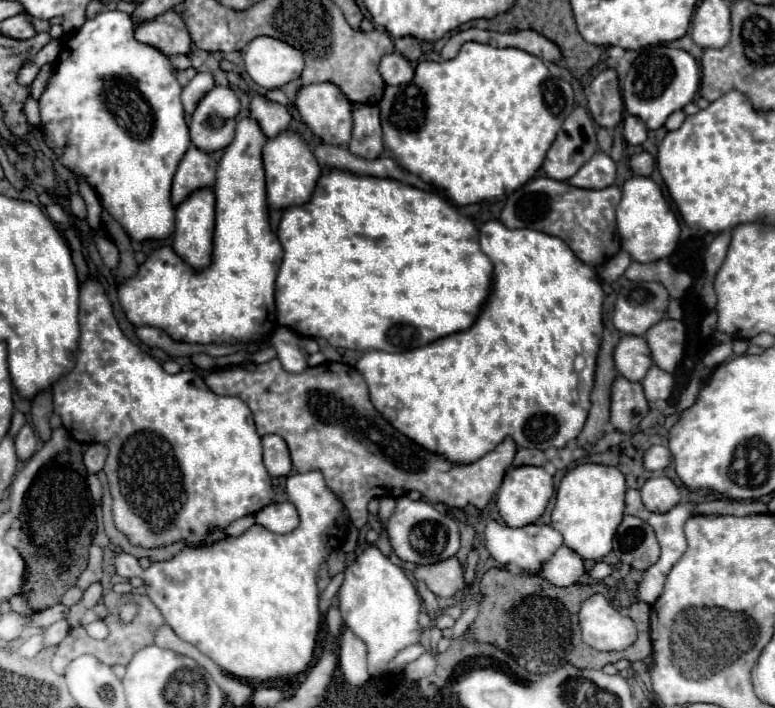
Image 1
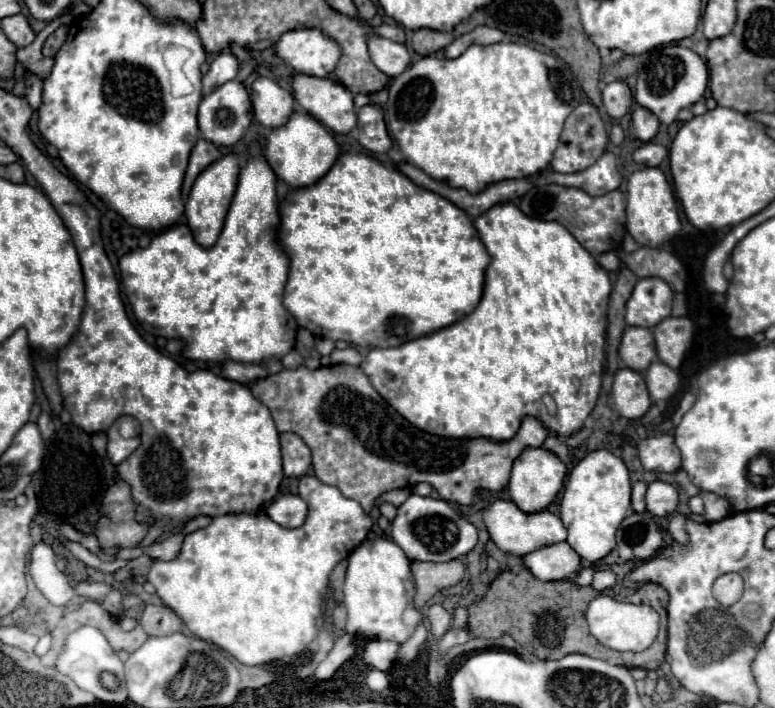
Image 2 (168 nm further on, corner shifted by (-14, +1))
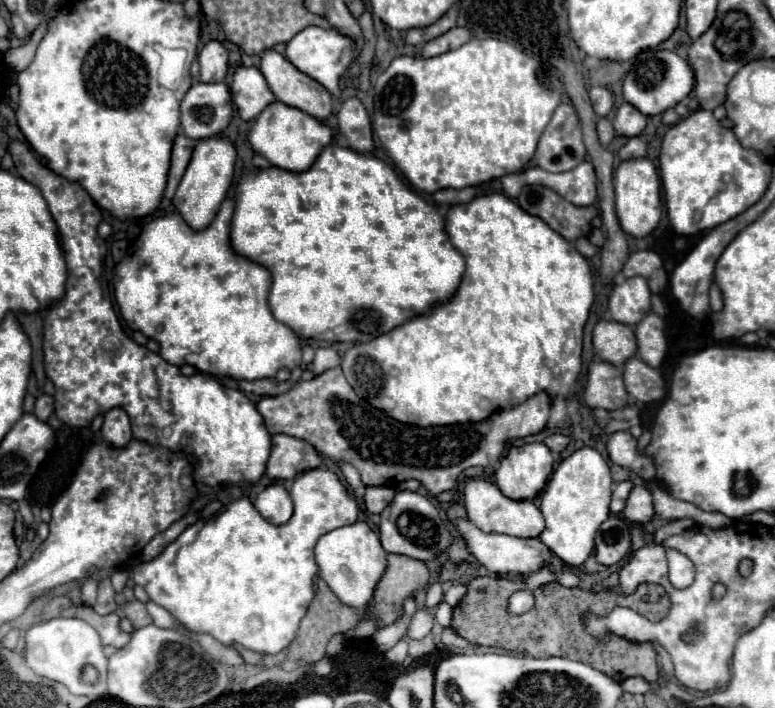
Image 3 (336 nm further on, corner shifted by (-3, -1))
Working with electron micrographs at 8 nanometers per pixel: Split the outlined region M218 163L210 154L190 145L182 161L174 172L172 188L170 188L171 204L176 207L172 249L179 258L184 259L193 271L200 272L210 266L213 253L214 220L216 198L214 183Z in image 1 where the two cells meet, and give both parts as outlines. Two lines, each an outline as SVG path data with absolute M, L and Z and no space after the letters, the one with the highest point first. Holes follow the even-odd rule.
M190 145L182 161L174 172L172 188L170 188L171 204L183 203L198 189L214 188L218 163L210 154Z
M205 188L194 191L175 209L172 249L196 272L205 270L212 260L215 207L216 198L214 198L213 188Z

